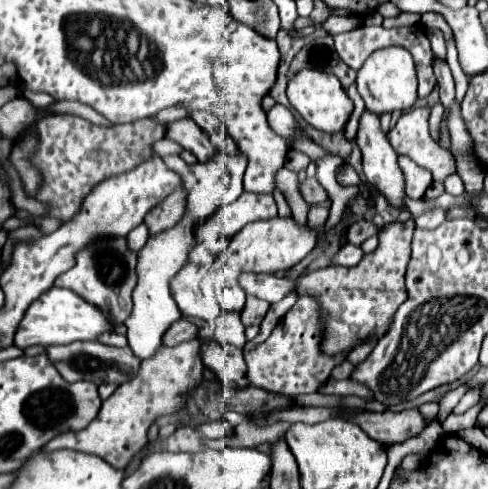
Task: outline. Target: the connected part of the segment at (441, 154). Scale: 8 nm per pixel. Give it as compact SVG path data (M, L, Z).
M426 106L406 112L400 116L394 130L388 132L388 140L396 154L410 156L416 164L428 168L434 174L434 180L444 182L444 178L456 170L456 164L450 150L440 148L440 144L432 140L428 114L430 108Z

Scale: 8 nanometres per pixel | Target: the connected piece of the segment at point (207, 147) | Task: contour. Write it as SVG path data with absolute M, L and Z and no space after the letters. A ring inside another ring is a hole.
M192 118L172 122L166 128L166 136L170 140L178 142L182 148L190 150L198 158L198 162L208 162L218 154L218 150L212 146L208 136L196 126L196 122Z

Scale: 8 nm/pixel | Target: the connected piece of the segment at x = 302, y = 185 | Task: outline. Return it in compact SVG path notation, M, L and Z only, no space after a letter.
M306 178L304 182L298 182L300 194L308 204L322 204L328 200L326 190L322 188L322 184L316 178Z

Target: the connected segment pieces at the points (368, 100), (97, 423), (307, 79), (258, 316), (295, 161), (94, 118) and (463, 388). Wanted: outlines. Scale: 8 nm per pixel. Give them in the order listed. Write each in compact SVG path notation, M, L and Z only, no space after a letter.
M400 46L380 48L378 52L372 52L370 58L364 62L364 66L358 70L356 86L358 86L358 94L362 96L362 100L366 104L366 110L370 110L374 114L410 108L418 98L416 68L414 68L414 60L412 60L410 52L406 52Z
M198 338L182 342L174 348L162 346L156 356L142 362L140 372L138 376L134 376L134 380L120 384L118 390L102 402L98 416L88 424L88 428L56 436L54 440L50 440L50 444L44 446L44 452L68 448L100 456L114 468L126 468L132 456L146 446L148 428L152 426L152 422L158 416L180 410L180 406L186 402L186 392L202 380L202 370L204 364L200 356Z
M306 68L292 76L288 82L288 100L308 124L330 134L342 130L352 112L352 100L346 96L342 84L338 84L338 78L328 72L314 72L314 68Z
M246 298L246 308L242 310L240 318L244 326L260 325L262 318L268 312L268 302L258 300L258 298Z
M289 150L284 166L295 173L299 173L301 170L306 170L310 161L306 154L296 150Z
M64 100L64 102L56 102L50 110L54 110L54 112L68 112L68 114L76 114L76 116L80 116L80 118L92 122L92 124L98 124L98 126L108 126L108 128L114 126L114 124L110 124L102 114L94 112L94 108L90 108L90 106L82 104L82 102L70 102L70 100Z
M466 384L460 385L456 389L448 392L439 404L438 422L441 424L450 415L453 409L469 390Z

